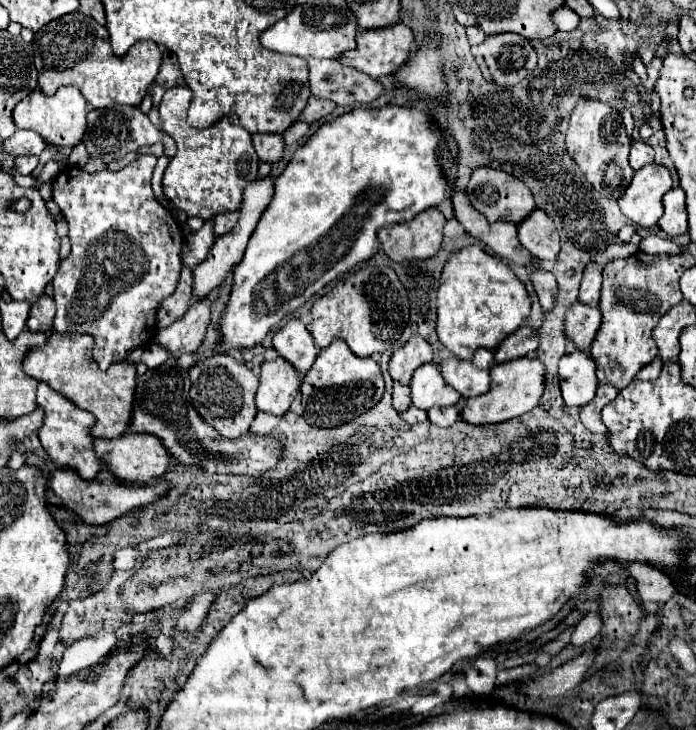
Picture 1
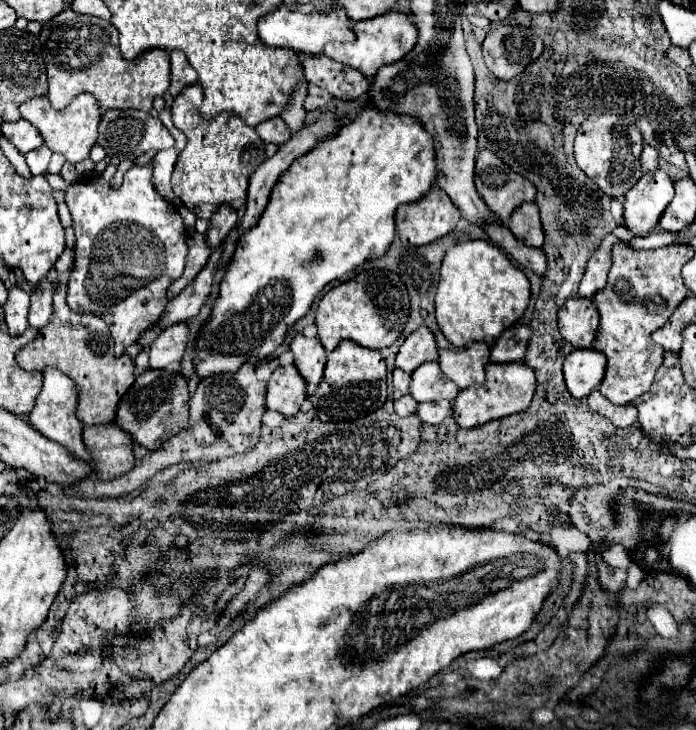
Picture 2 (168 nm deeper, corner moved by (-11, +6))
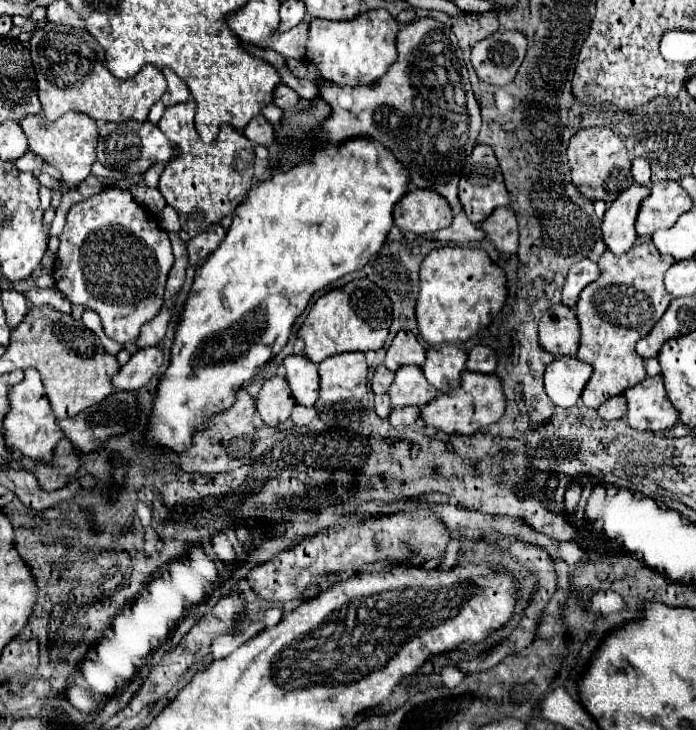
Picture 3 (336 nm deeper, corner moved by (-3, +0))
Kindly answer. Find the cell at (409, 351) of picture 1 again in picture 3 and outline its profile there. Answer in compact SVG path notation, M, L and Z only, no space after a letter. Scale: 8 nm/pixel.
M401 330L401 332L393 338L391 348L387 350L385 366L387 366L391 372L397 372L401 366L407 366L407 364L423 366L423 362L425 362L425 348L417 342L415 334Z

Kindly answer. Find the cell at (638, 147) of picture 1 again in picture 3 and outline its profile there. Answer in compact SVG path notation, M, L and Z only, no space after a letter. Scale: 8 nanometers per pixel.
M633 158L633 170L631 170L633 178L637 184L643 186L651 186L651 170L649 170L649 162L645 158Z

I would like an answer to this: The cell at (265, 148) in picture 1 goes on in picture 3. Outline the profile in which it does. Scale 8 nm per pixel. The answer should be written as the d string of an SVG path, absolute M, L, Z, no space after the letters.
M259 116L259 118L251 120L251 122L247 124L247 128L243 130L243 134L245 134L251 142L255 142L255 144L259 144L259 146L265 146L265 148L271 148L271 146L275 144L275 130L273 130L273 126L265 120L265 116Z

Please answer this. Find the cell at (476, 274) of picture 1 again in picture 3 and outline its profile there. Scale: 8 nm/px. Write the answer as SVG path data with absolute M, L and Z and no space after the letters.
M445 246L431 250L421 264L421 286L417 298L417 324L423 340L431 346L441 346L443 342L467 342L481 328L487 328L493 322L493 316L501 312L507 302L507 278L505 272L487 256L481 248L465 248L465 246Z

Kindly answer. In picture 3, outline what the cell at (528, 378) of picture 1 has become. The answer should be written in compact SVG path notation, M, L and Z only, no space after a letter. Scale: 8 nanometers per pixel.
M463 372L463 382L459 390L449 390L447 394L439 394L435 400L421 410L421 418L427 426L433 426L449 436L471 436L473 432L499 422L507 406L507 396L503 392L503 382L495 374L479 374L479 372Z

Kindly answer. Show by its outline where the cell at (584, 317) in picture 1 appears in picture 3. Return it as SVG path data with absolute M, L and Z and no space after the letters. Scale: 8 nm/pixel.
M555 304L539 322L539 342L555 356L573 356L579 350L579 322L571 308Z

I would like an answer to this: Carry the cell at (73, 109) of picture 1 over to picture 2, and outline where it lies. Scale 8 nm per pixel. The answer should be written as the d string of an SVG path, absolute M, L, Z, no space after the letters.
M79 94L65 110L53 110L49 106L47 96L37 96L37 98L31 98L21 104L21 116L39 130L45 146L49 146L53 152L63 154L67 158L67 162L71 162L71 164L77 164L77 162L89 158L89 152L97 142L97 126L99 126L101 114L103 114L103 110L99 108L95 96L91 96L91 94Z

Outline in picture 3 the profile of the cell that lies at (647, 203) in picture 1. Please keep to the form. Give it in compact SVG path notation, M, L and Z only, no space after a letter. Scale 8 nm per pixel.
M631 184L605 212L601 230L603 230L603 240L607 248L613 254L625 254L637 240L637 230L635 230L635 220L641 208L641 202L651 194L647 186Z

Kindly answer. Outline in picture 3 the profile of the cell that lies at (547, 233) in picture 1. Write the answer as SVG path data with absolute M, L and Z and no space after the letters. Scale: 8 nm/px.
M497 208L487 222L481 224L487 240L495 244L495 248L503 254L517 254L519 250L519 224L517 216L509 208Z

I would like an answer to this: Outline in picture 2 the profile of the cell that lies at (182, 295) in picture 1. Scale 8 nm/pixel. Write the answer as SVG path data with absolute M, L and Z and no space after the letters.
M193 232L187 236L187 246L189 246L189 254L187 254L187 266L185 266L185 272L179 280L175 280L171 286L169 286L169 292L167 296L173 298L177 296L199 272L201 268L207 264L209 256L211 256L211 248L207 248L207 242L205 242L205 236Z

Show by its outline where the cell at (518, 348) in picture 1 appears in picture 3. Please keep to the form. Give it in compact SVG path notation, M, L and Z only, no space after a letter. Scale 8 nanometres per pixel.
M475 346L469 352L467 370L491 374L497 368L497 352L491 346Z

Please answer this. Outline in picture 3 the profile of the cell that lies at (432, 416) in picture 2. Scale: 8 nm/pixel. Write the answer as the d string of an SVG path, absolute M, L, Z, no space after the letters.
M407 406L407 408L393 408L389 422L393 428L405 428L405 426L413 426L419 418L421 418L421 408Z

